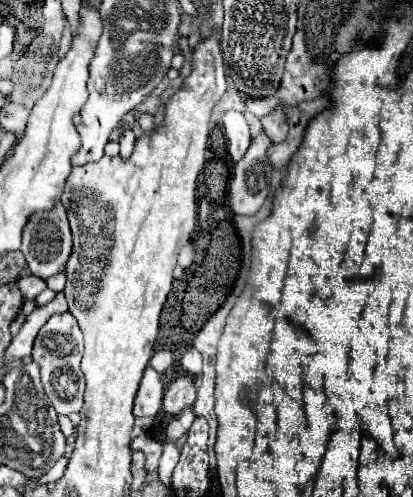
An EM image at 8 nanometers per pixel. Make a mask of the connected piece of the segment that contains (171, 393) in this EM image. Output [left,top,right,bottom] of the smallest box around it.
[165,377,195,415]

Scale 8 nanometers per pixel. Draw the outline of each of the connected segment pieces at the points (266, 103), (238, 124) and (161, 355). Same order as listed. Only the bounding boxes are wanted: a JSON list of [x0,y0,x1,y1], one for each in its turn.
[[245,97,281,118],[223,111,251,163],[149,351,173,373]]

